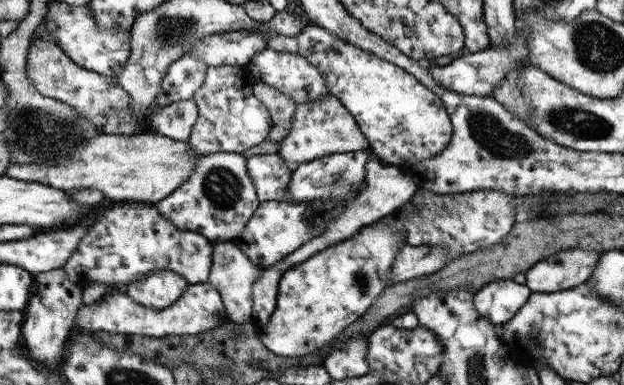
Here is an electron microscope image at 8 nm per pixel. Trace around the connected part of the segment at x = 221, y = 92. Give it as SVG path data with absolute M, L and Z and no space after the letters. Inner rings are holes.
M220 65L209 66L206 71L205 81L196 89L192 100L198 107L198 118L191 128L189 145L194 152L202 155L213 154L221 151L229 153L242 153L250 147L255 147L269 139L272 121L266 107L253 95L255 78L247 66Z

